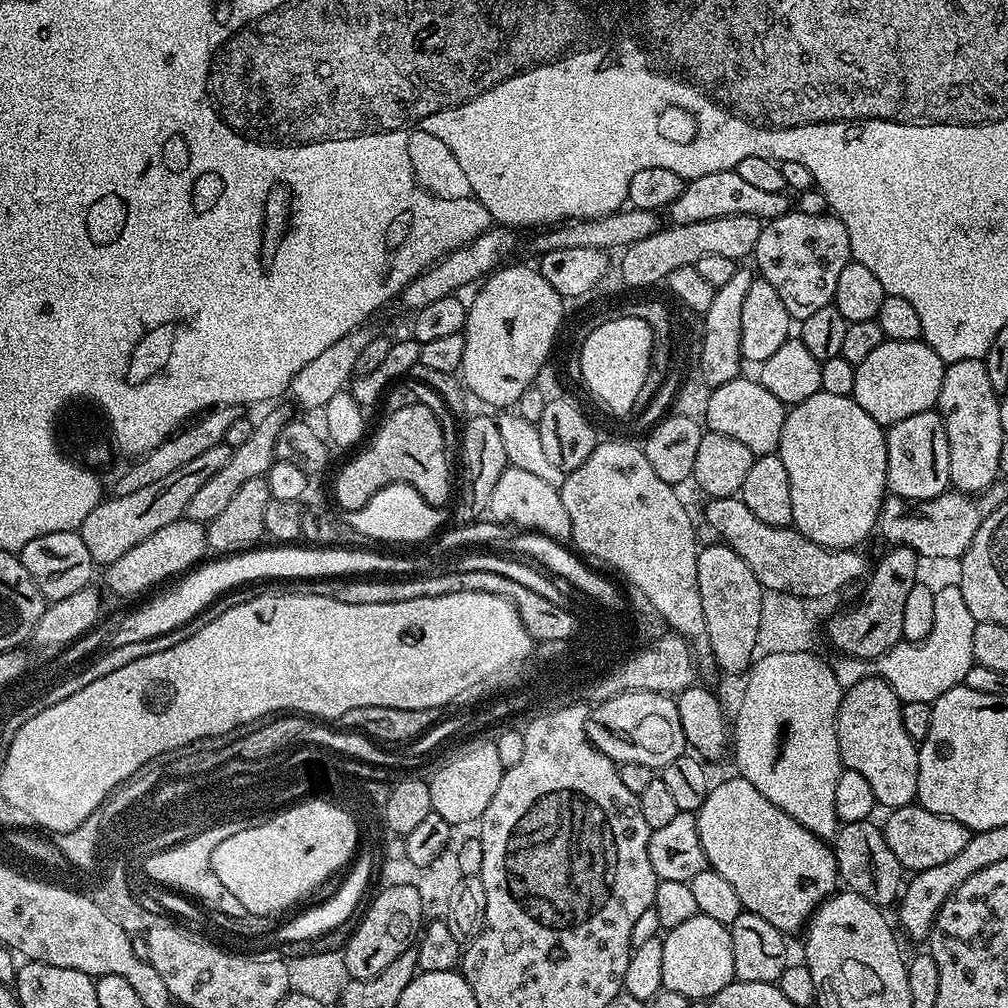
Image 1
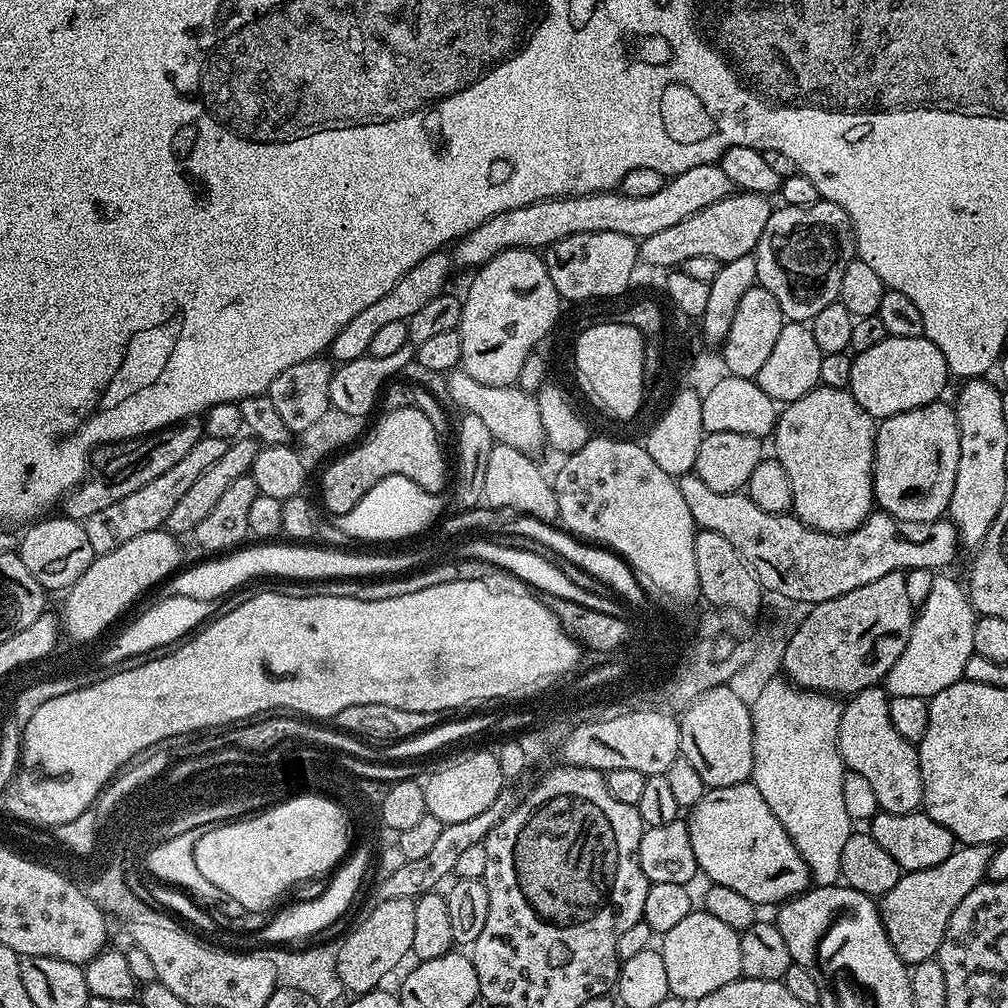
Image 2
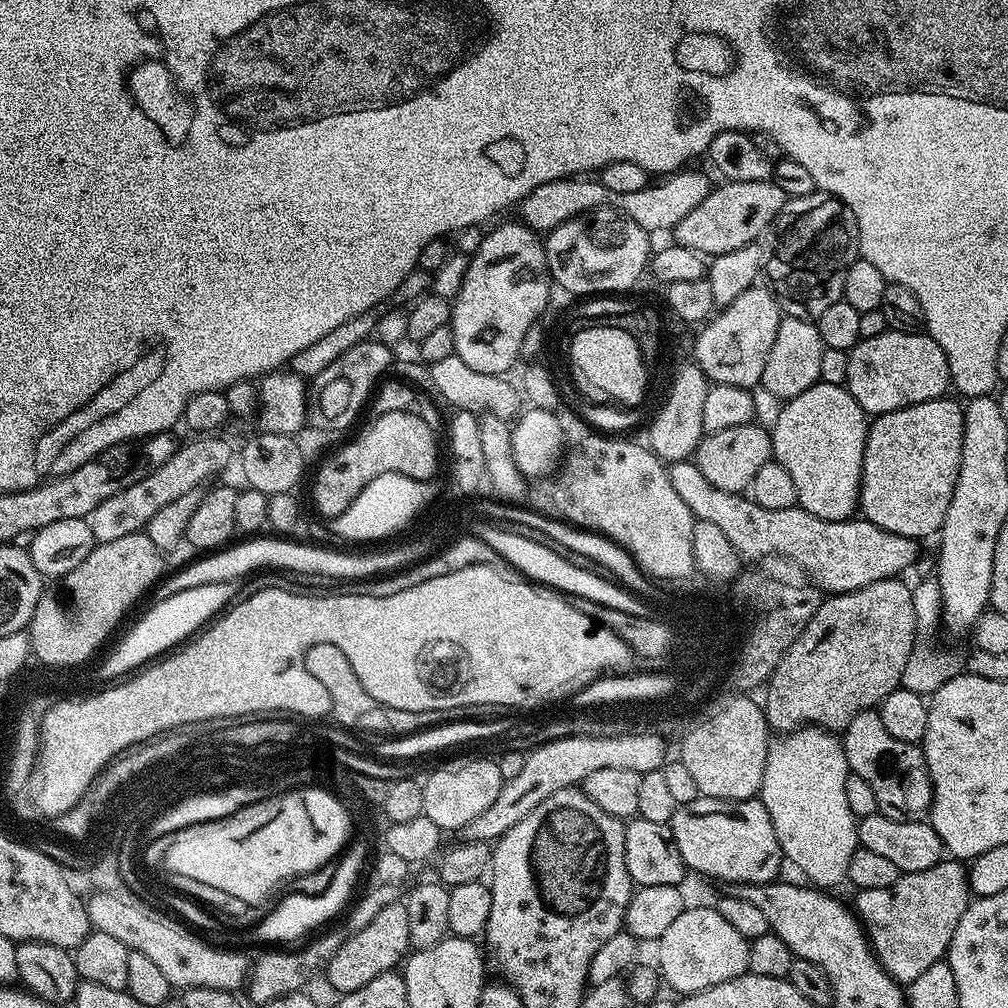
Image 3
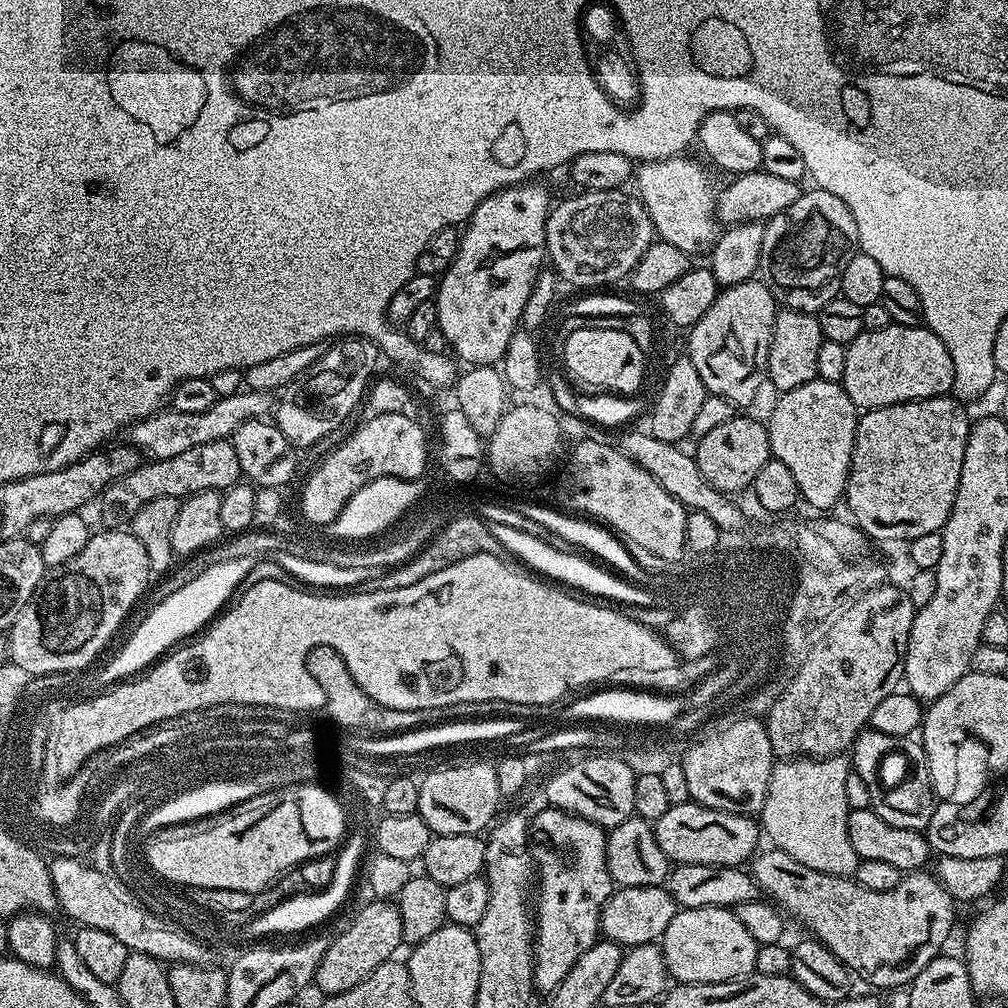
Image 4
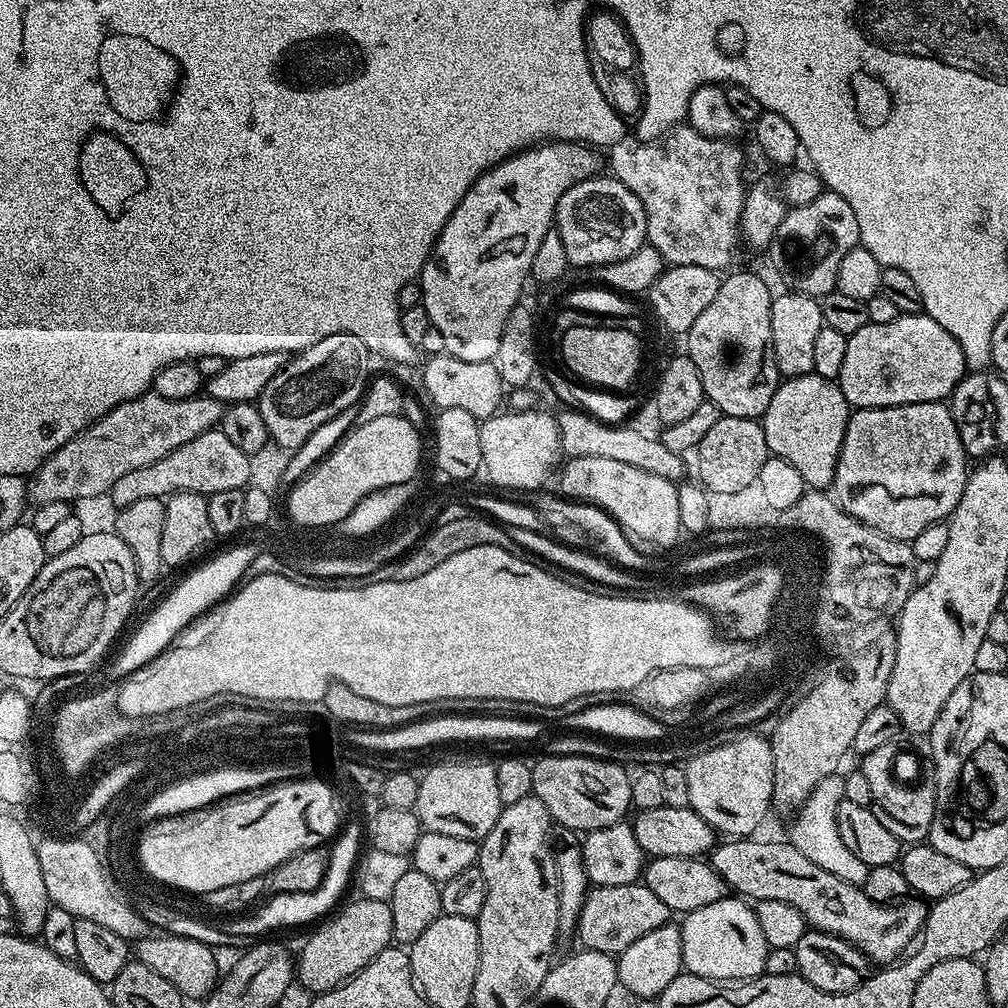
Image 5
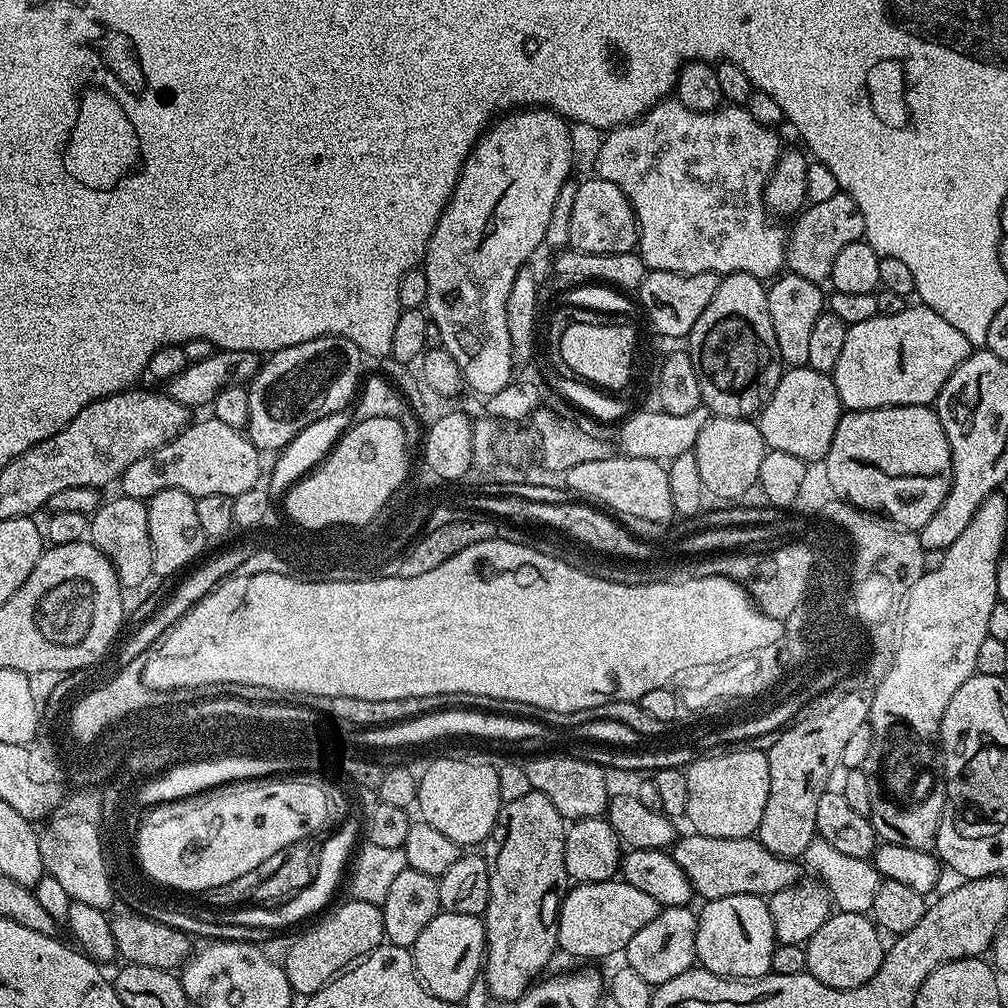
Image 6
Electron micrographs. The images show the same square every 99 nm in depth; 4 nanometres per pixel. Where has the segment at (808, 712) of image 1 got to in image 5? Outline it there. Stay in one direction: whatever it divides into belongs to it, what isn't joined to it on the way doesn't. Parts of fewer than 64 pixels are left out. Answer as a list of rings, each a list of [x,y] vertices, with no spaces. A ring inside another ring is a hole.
[[[833,774],[822,782],[818,782],[818,786],[812,791],[810,798],[806,798],[799,812],[791,817],[790,843],[798,850],[802,850],[802,854],[806,854],[806,858],[810,858],[810,862],[815,862],[816,865],[822,866],[822,870],[830,870],[830,874],[842,878],[842,882],[863,886],[869,866],[847,848],[846,842],[842,842],[842,838],[838,834],[836,815],[840,801],[843,799],[844,781],[839,775]]]

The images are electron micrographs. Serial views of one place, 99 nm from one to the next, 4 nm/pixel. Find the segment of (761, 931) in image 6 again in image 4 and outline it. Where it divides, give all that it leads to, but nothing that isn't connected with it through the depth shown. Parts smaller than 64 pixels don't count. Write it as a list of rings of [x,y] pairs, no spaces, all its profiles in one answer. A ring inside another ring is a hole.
[[[680,908],[662,941],[669,977],[676,984],[717,984],[753,975],[758,945],[731,908]]]

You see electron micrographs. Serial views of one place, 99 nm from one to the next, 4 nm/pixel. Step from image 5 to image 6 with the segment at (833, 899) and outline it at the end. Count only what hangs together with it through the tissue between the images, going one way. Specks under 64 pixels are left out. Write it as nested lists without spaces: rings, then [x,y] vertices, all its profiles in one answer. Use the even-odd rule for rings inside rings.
[[[687,835],[681,840],[679,837],[671,845],[670,854],[682,868],[682,874],[686,874],[692,883],[693,893],[699,899],[701,896],[701,901],[730,898],[734,894],[754,894],[767,898],[778,894],[778,890],[791,888],[801,879],[801,865],[795,859],[766,850],[759,839]]]

